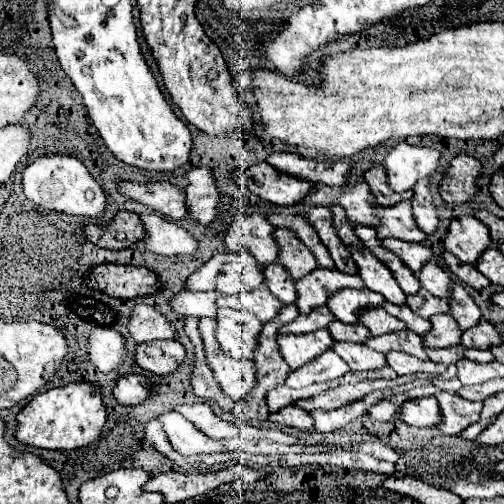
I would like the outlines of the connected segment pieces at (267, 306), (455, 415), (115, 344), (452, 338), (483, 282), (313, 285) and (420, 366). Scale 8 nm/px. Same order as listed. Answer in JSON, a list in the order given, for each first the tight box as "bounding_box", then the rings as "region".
[{"bounding_box":[218,288,282,322],"region":[[[258,288],[256,292],[240,292],[236,296],[222,296],[218,306],[230,306],[230,308],[246,308],[254,312],[262,322],[270,322],[278,316],[282,302],[268,292],[268,288]]]},{"bounding_box":[434,392,482,436],"region":[[[436,392],[434,396],[438,398],[440,410],[442,410],[442,416],[444,416],[438,430],[444,432],[444,434],[456,436],[480,418],[482,402],[470,402],[462,396],[450,394],[450,392]]]},{"bounding_box":[88,326,126,372],"region":[[[98,326],[90,332],[88,358],[102,372],[116,372],[126,358],[126,338],[108,326]]]},{"bounding_box":[424,314,462,348],"region":[[[438,314],[430,320],[434,328],[428,332],[428,336],[424,336],[424,344],[428,344],[428,348],[450,348],[460,344],[462,330],[450,314]]]},{"bounding_box":[444,252,490,290],"region":[[[444,252],[444,260],[448,264],[448,268],[468,286],[476,288],[476,290],[482,290],[486,286],[490,286],[490,280],[486,276],[482,276],[482,272],[478,268],[474,268],[474,264],[462,264],[454,254],[450,252]]]},{"bounding_box":[296,266,366,314],"region":[[[318,266],[308,276],[296,282],[296,292],[298,292],[296,306],[300,308],[300,314],[308,314],[314,308],[324,306],[334,292],[344,288],[366,288],[366,286],[360,280],[360,276]]]},{"bounding_box":[386,352,446,376],"region":[[[388,352],[386,358],[388,358],[388,364],[394,368],[394,372],[398,376],[414,374],[414,372],[444,372],[442,368],[446,368],[446,366],[434,364],[432,360],[420,360],[416,356],[400,354],[400,352]]]}]

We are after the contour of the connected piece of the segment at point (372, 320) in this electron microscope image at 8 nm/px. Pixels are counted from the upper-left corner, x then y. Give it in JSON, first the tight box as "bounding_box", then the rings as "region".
{"bounding_box":[360,308,406,336],"region":[[[374,308],[374,310],[364,312],[360,316],[360,324],[364,324],[372,332],[372,336],[382,336],[386,332],[398,332],[406,328],[402,320],[396,320],[394,316],[384,312],[384,308]]]}

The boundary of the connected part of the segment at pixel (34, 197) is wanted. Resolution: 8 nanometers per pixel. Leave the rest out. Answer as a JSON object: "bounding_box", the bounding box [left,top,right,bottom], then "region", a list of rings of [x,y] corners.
{"bounding_box":[22,156,106,218],"region":[[[42,156],[32,162],[22,174],[22,186],[28,200],[34,204],[56,210],[70,216],[84,216],[84,218],[100,218],[106,210],[106,194],[102,186],[92,178],[88,168],[72,156]]]}

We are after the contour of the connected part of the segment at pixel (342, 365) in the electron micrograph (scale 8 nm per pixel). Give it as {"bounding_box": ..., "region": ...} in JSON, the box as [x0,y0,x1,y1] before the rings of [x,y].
{"bounding_box":[286,352,350,388],"region":[[[324,352],[324,356],[318,356],[312,360],[312,364],[304,364],[304,368],[292,370],[292,376],[288,376],[286,384],[290,388],[304,388],[314,382],[336,380],[346,372],[350,372],[350,368],[340,356],[336,356],[336,352]]]}

